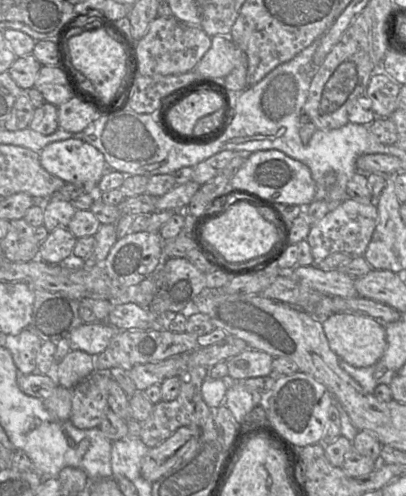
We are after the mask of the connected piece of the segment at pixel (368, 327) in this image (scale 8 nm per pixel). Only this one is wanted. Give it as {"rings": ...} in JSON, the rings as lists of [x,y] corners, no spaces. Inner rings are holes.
{"rings":[[[346,313],[331,314],[327,318],[319,318],[331,350],[350,365],[361,368],[374,365],[384,354],[387,346],[385,324],[381,321],[364,315]]]}

